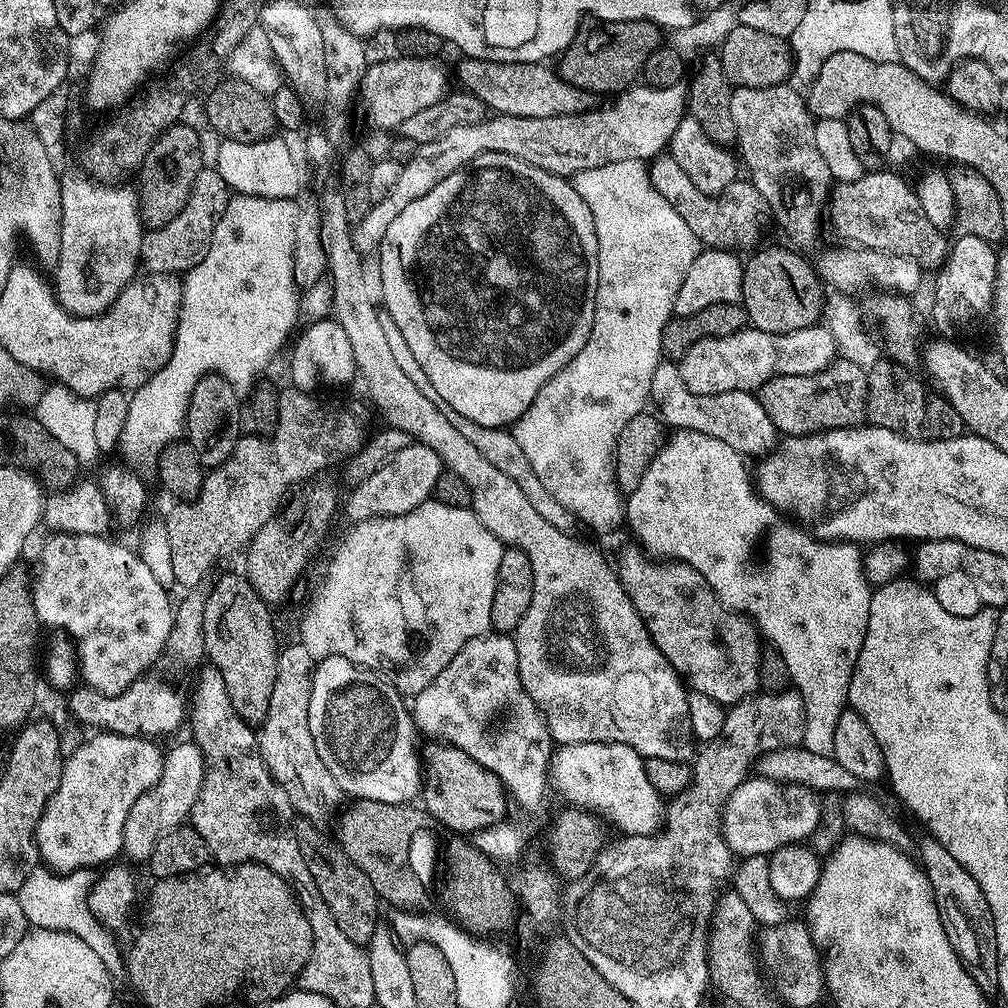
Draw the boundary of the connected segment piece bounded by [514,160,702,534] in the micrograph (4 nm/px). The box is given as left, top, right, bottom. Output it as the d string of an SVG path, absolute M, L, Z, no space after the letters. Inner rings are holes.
M641 161L610 162L606 166L598 166L594 170L582 170L574 177L574 183L578 194L582 194L582 202L586 202L586 206L590 206L590 214L594 214L594 230L598 234L598 290L596 291L594 326L591 327L590 338L587 339L586 346L535 395L534 402L516 421L514 435L518 446L525 451L530 466L533 467L537 477L541 479L542 486L549 491L550 496L565 506L566 510L570 510L572 516L575 516L581 525L586 524L598 534L608 534L622 522L622 508L618 496L620 492L616 487L615 479L615 453L618 434L622 432L626 423L638 416L645 409L643 408L645 404L646 406L648 404L652 378L654 378L654 372L656 372L656 368L663 357L664 327L668 325L669 320L673 319L672 307L674 306L674 298L678 294L678 286L682 286L690 266L694 266L694 258L702 251L702 245L694 234L694 230L690 230L690 226L686 226L686 222L682 222L678 210L674 210L674 206L670 206L670 202L666 202L666 198L662 198L654 190L652 180L648 177L648 171Z

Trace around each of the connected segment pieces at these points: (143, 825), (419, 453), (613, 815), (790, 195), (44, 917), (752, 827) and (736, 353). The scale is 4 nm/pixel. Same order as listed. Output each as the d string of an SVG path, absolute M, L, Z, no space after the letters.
M194 742L176 744L164 752L164 769L154 786L130 806L130 814L126 814L126 826L122 830L123 855L129 861L147 862L150 854L154 854L154 846L158 846L158 838L170 830L181 827L191 817L194 802L198 802L198 794L204 781L204 755Z
M413 442L406 446L404 450L399 450L382 466L380 470L374 471L374 474L366 477L365 480L359 481L355 485L353 492L348 496L348 505L343 505L342 512L345 512L353 522L364 520L375 520L377 516L401 516L410 510L417 508L419 504L425 504L436 491L436 483L441 472L445 471L444 463L441 462L440 456L430 446L419 442Z
M608 740L585 744L561 744L555 749L550 765L554 777L554 788L565 796L569 805L587 810L597 817L613 820L624 836L655 836L666 820L666 804L658 790L646 776L645 757L625 744L611 744Z
M791 83L765 88L736 88L730 98L730 114L734 118L735 143L740 144L739 159L748 167L747 175L769 209L776 211L776 220L796 240L812 239L816 234L816 215L821 215L822 203L833 183L826 161L814 146L814 118L803 95L795 92Z
M38 866L26 878L16 895L31 927L62 930L82 938L98 958L102 959L103 966L110 973L113 993L122 994L128 988L127 963L123 951L120 952L113 938L115 935L89 909L88 892L93 879L93 873L89 869L59 874L46 866Z
M749 778L742 781L726 802L724 837L737 857L768 856L782 846L811 838L819 826L821 803L821 797L816 792L801 784Z
M813 326L793 332L763 332L754 327L738 334L699 340L678 362L682 382L694 395L718 395L727 391L755 393L772 376L814 374L831 367L838 351L830 328Z

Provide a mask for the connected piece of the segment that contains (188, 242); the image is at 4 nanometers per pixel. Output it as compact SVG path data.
M205 166L198 178L194 178L194 190L190 190L190 198L186 206L182 206L182 214L166 222L166 226L145 231L140 247L140 264L146 266L148 272L183 274L190 271L212 243L212 231L229 199L227 182L216 173L215 167Z

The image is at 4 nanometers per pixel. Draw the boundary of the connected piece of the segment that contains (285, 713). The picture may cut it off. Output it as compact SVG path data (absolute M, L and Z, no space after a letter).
M302 642L288 644L279 649L276 657L274 692L270 694L270 708L258 728L260 757L266 762L272 777L286 790L293 809L301 817L324 816L342 799L334 774L326 770L326 762L318 758L314 734L310 734L310 690L314 661L310 650Z

